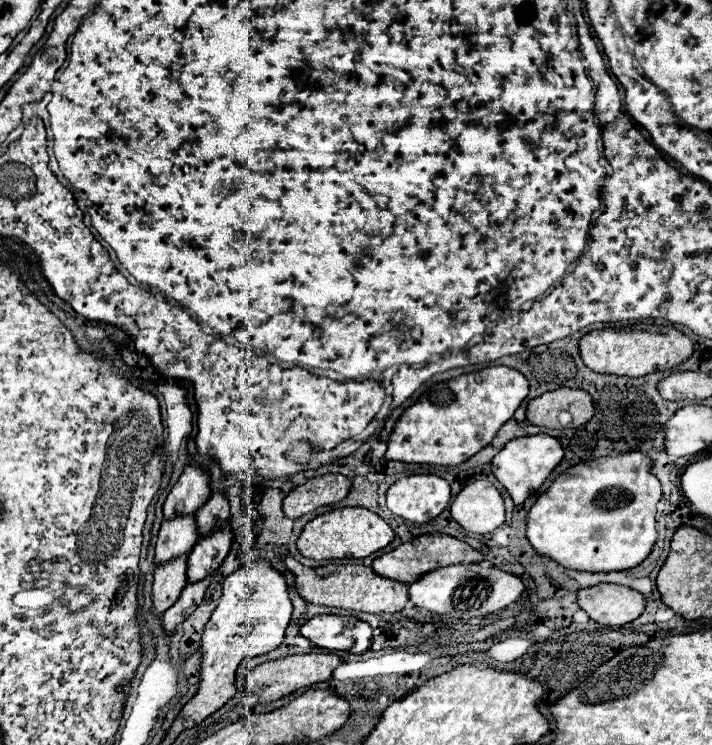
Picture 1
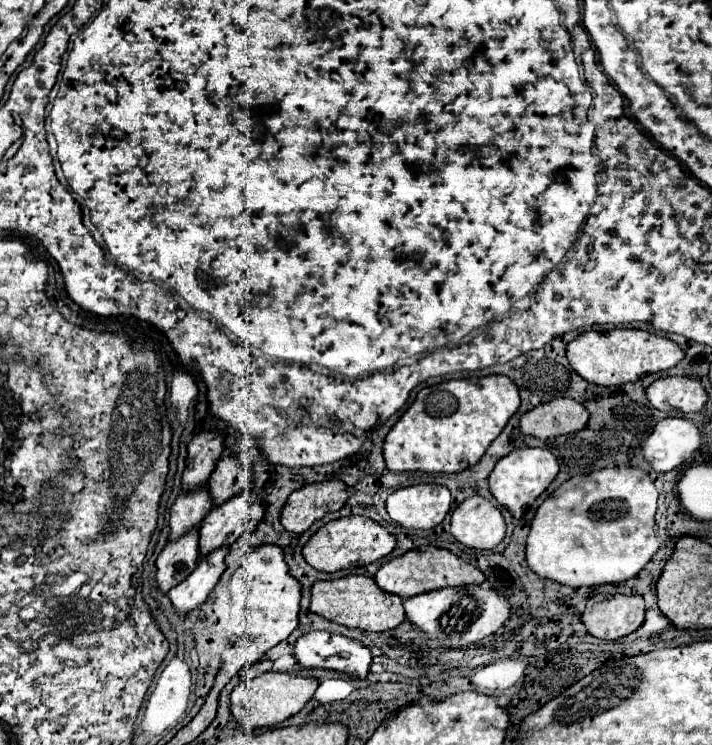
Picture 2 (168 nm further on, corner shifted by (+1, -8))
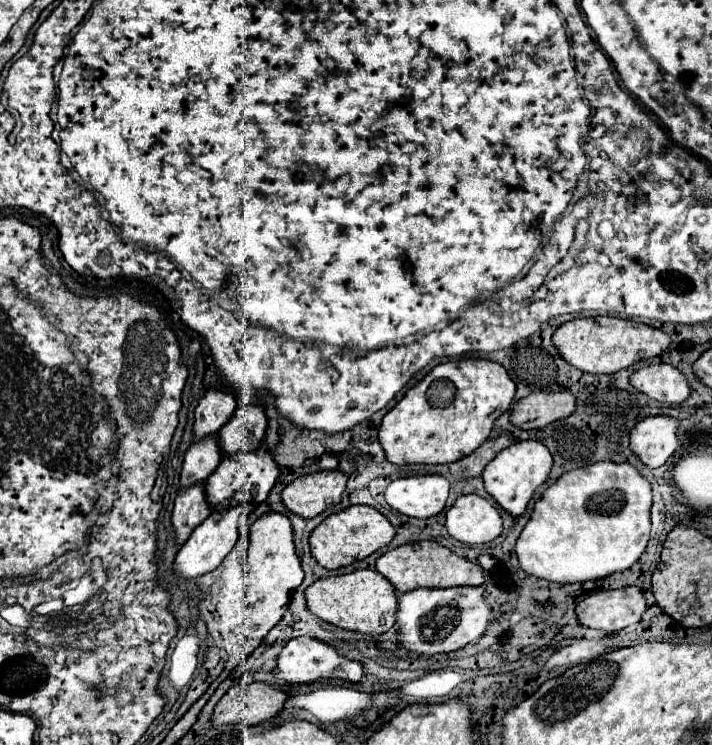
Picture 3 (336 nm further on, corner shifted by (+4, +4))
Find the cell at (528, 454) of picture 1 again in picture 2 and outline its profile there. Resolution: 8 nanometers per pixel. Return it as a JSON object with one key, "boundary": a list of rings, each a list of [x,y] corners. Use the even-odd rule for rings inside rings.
{"boundary":[[[520,448],[520,450],[510,452],[508,456],[504,456],[496,464],[492,474],[488,476],[490,494],[498,500],[500,506],[508,508],[508,512],[514,518],[522,518],[524,512],[534,504],[534,500],[550,486],[550,482],[556,478],[556,474],[558,474],[558,464],[556,464],[556,458],[548,450]]]}

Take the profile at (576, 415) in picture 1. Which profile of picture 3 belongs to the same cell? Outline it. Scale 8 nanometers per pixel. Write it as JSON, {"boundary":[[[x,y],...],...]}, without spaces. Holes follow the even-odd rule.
{"boundary":[[[569,390],[533,392],[515,402],[511,422],[523,430],[539,430],[555,420],[563,420],[575,412],[575,396]]]}

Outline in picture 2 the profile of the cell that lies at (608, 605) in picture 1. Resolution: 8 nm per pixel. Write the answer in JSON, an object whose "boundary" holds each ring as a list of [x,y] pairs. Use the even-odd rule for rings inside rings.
{"boundary":[[[598,596],[586,602],[582,622],[588,634],[600,640],[618,640],[632,634],[644,622],[644,598],[642,596]]]}

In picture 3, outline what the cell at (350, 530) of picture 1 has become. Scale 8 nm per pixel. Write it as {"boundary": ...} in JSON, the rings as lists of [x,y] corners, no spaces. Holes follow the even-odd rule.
{"boundary":[[[349,506],[341,512],[327,516],[309,536],[309,546],[313,558],[327,570],[337,570],[341,566],[349,566],[355,560],[363,560],[375,550],[389,544],[395,536],[395,528],[391,522],[371,506]]]}

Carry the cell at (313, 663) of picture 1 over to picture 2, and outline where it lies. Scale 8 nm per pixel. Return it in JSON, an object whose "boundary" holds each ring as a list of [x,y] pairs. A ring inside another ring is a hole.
{"boundary":[[[266,672],[254,680],[242,682],[234,688],[230,694],[230,712],[236,722],[246,724],[250,728],[268,728],[284,722],[286,718],[298,714],[306,702],[314,696],[314,690],[318,688],[318,682],[314,678],[302,678],[302,676],[290,676],[290,674],[274,674]]]}

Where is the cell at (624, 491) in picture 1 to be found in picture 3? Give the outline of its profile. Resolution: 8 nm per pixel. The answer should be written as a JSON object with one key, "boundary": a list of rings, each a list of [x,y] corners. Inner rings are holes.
{"boundary":[[[605,460],[585,468],[571,470],[563,474],[555,484],[551,484],[543,492],[543,496],[535,502],[531,518],[517,540],[515,552],[519,564],[527,574],[559,584],[597,580],[615,572],[623,572],[639,560],[649,542],[649,530],[651,530],[649,510],[651,510],[651,484],[629,462],[617,464]]]}

